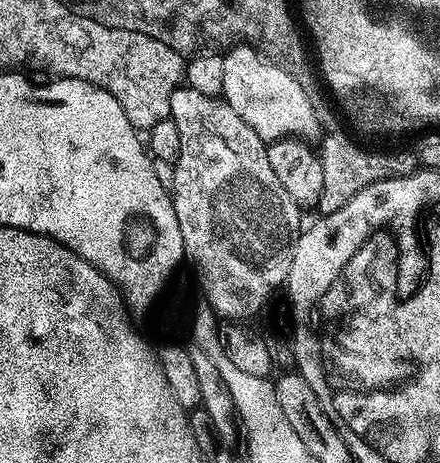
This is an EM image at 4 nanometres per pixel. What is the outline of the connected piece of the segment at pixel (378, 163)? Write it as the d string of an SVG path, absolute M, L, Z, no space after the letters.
M346 132L328 133L323 138L322 145L317 145L316 151L320 158L320 166L324 166L324 188L316 205L322 216L340 210L340 206L344 206L356 194L360 194L364 186L372 186L388 178L407 176L409 172L415 171L418 164L413 153L369 152L368 149L361 148Z

